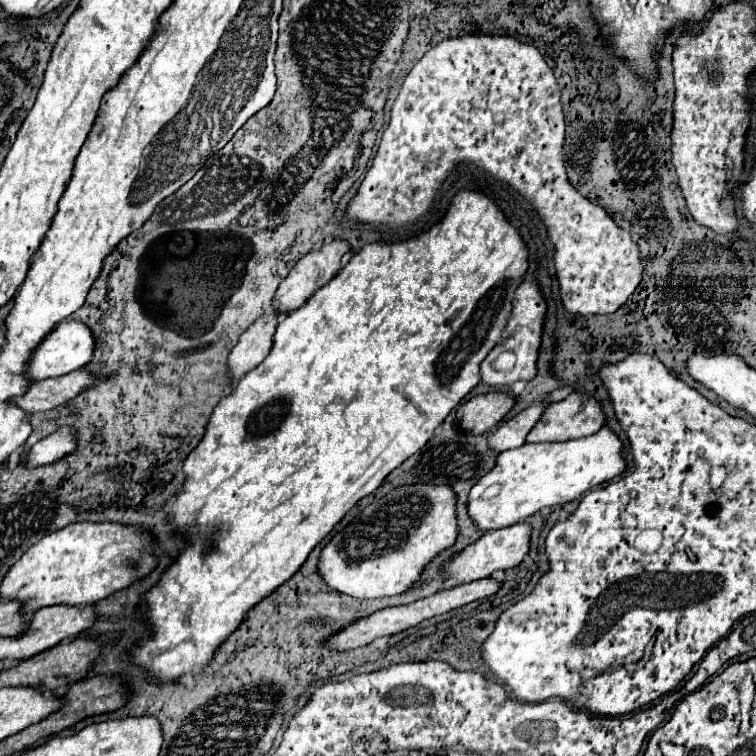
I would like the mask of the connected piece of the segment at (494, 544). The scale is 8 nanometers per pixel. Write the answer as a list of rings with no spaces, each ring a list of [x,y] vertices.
[[[518,523],[512,527],[498,529],[498,531],[488,531],[480,539],[476,539],[472,545],[458,551],[450,561],[446,561],[438,575],[446,585],[452,583],[452,587],[490,577],[492,571],[496,569],[512,569],[520,565],[524,555],[528,553],[528,543],[530,543],[530,525],[526,523]]]

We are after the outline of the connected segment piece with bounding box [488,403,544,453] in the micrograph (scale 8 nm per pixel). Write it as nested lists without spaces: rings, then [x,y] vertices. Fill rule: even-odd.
[[[534,403],[528,409],[520,411],[518,415],[502,421],[492,433],[488,433],[488,447],[496,453],[502,453],[506,449],[516,449],[524,445],[528,431],[540,419],[542,413],[544,413],[544,407]]]

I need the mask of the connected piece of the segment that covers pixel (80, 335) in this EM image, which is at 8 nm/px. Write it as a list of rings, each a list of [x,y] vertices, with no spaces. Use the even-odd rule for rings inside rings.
[[[62,321],[54,331],[50,331],[40,345],[32,351],[32,357],[28,359],[26,375],[32,377],[32,381],[48,379],[48,377],[60,377],[70,371],[82,369],[90,359],[92,359],[92,349],[94,349],[94,339],[90,329],[80,323],[80,321]]]

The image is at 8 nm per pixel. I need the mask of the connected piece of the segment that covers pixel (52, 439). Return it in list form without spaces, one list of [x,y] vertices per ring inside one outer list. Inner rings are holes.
[[[62,427],[62,429],[58,429],[58,431],[52,433],[50,437],[42,439],[40,443],[36,443],[36,445],[30,449],[28,465],[30,465],[30,467],[38,467],[38,465],[46,465],[46,463],[58,461],[58,459],[62,459],[64,455],[72,453],[74,447],[76,447],[74,431],[72,431],[70,427]]]

